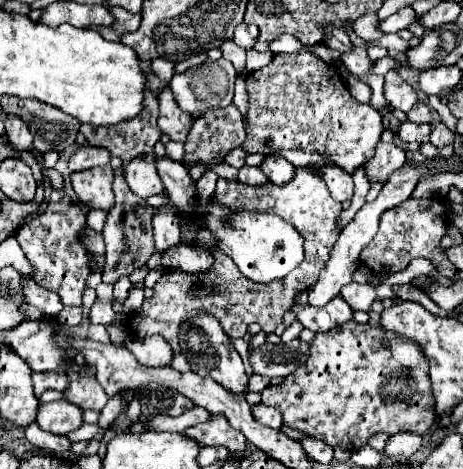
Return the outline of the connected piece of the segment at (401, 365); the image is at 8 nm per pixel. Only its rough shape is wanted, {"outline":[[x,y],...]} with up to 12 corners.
{"outline":[[382,328],[316,334],[262,390],[286,426],[348,452],[432,434],[426,356]]}

